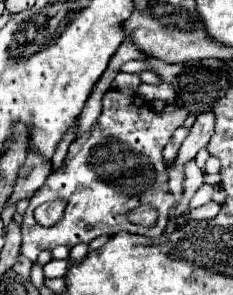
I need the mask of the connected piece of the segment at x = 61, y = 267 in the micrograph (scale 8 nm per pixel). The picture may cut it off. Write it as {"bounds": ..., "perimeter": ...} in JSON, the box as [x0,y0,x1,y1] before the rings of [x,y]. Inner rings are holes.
{"bounds":[45,260,69,278],"perimeter":[[[51,260],[49,264],[45,264],[45,278],[57,278],[57,276],[65,276],[65,272],[67,272],[67,266],[69,266],[69,262],[67,260]]]}

